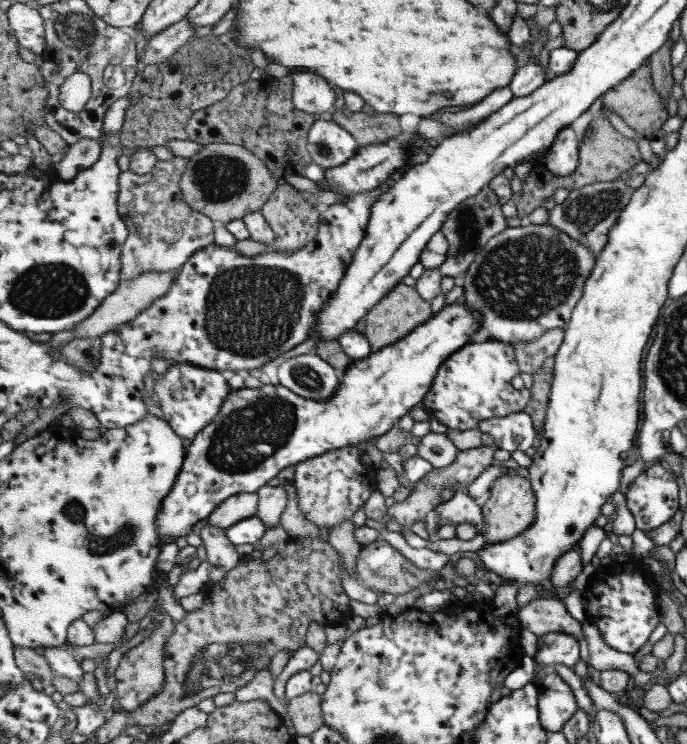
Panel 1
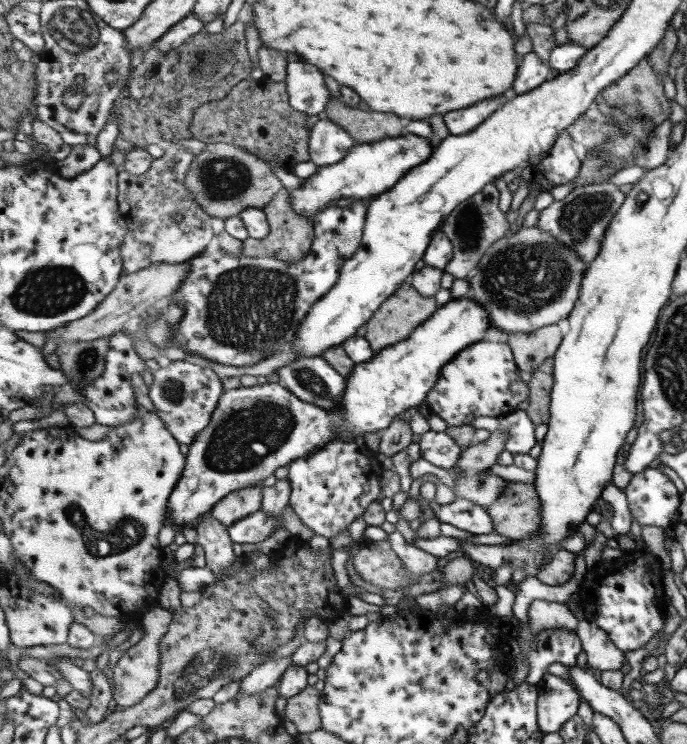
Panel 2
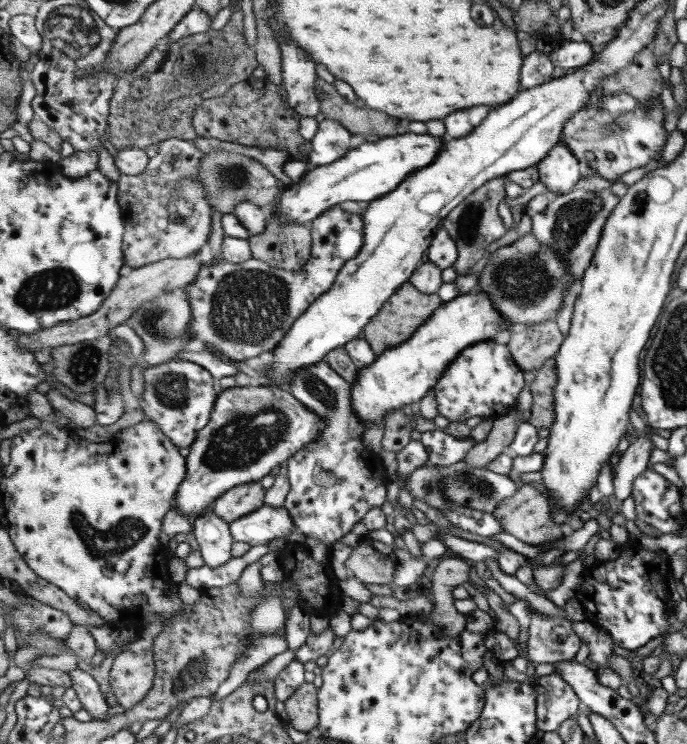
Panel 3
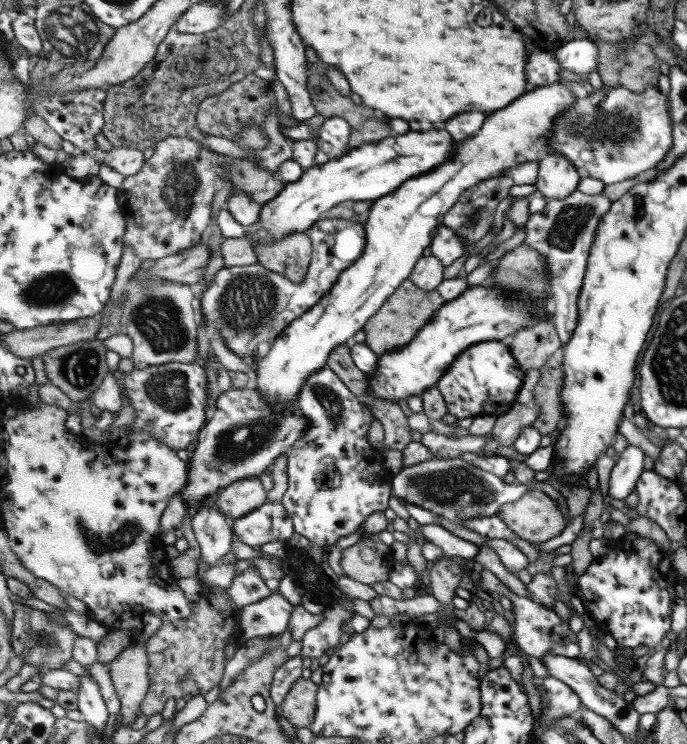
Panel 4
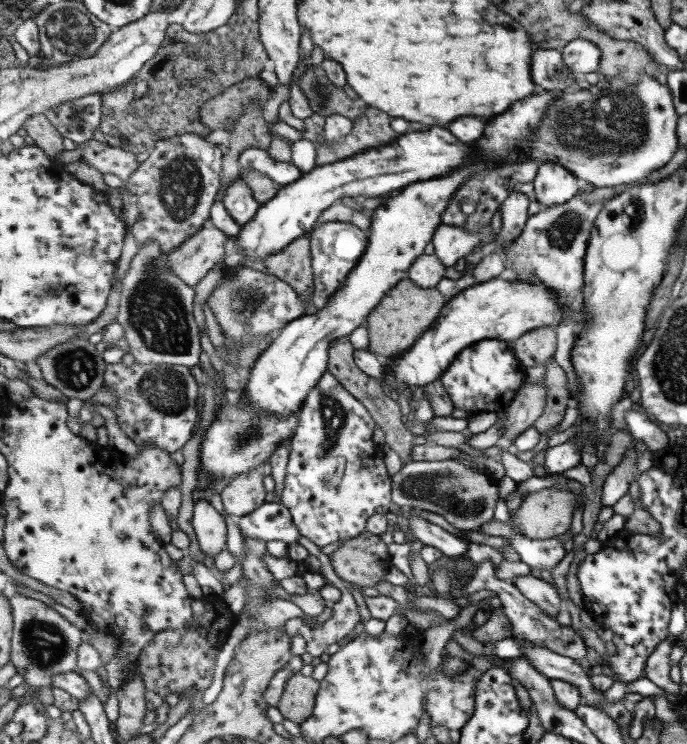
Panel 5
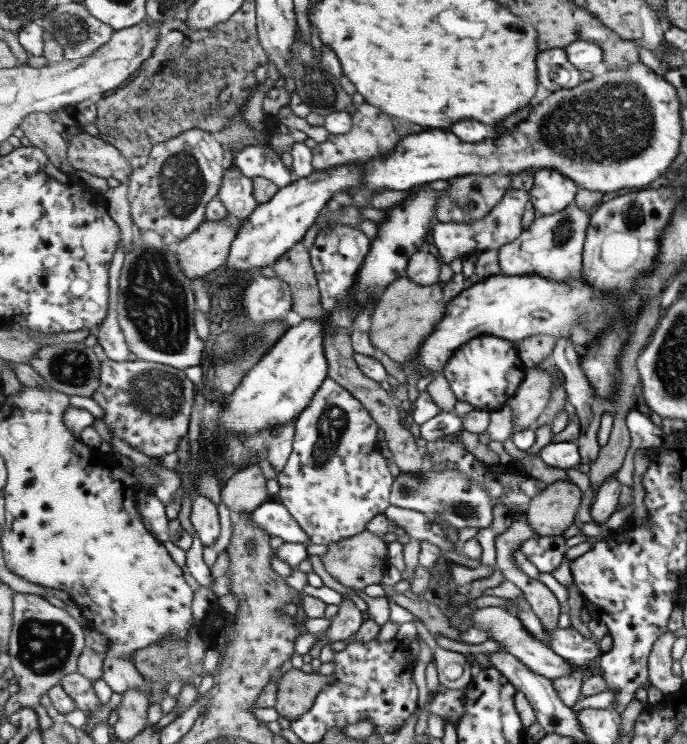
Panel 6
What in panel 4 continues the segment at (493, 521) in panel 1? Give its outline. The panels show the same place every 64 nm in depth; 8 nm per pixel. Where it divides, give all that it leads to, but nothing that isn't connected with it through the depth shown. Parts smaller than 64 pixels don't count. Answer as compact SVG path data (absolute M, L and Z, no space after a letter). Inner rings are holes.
M529 489L517 502L505 503L500 517L517 536L533 544L559 536L567 526L557 502L538 489Z

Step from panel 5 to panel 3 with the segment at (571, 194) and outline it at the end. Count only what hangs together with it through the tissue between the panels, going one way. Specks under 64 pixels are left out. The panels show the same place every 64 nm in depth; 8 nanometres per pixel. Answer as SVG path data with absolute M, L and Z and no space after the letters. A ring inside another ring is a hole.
M561 140L554 146L554 151L539 163L540 180L556 194L570 193L581 180L585 167L573 153L571 147Z

